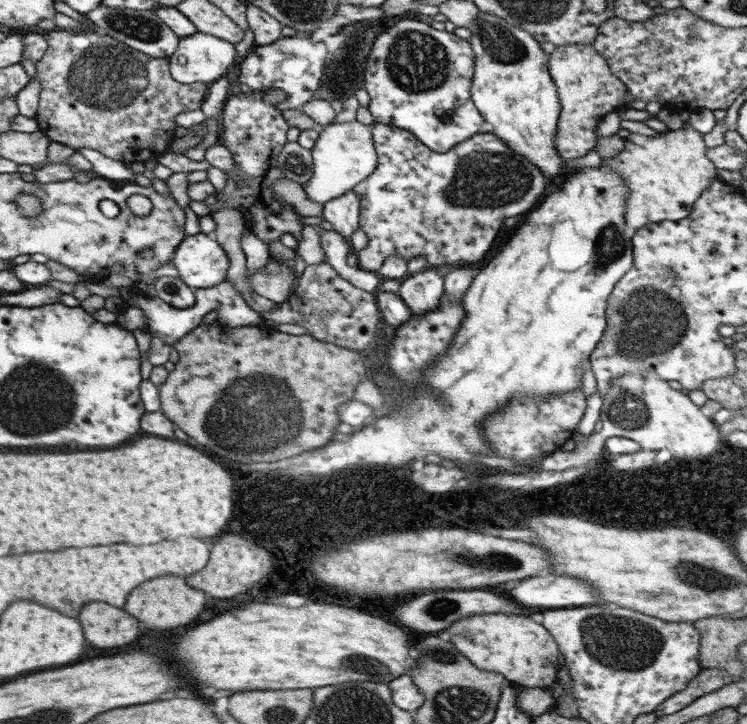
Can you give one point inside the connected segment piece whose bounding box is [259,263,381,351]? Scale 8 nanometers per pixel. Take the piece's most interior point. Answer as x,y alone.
330,309

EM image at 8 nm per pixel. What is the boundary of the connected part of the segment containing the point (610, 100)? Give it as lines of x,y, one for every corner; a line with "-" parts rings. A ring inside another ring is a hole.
590,45
556,46
548,55
547,66
560,106
554,147
564,161
585,156
596,142
597,122
607,112
616,110
627,91
625,85

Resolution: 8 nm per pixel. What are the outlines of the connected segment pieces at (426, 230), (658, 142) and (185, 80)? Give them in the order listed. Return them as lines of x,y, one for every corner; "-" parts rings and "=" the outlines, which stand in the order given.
373,122
370,125
370,133
376,152
377,164
372,170
372,173
357,183
352,191
358,196
360,209
358,216
358,226
367,237
367,245
359,252
355,252
358,259
358,267
363,271
370,271
375,274
381,268
383,260
387,256
399,256
405,262
421,256
425,258
426,269
437,269
439,266
448,266
449,268
470,268
471,264
479,262
485,256
485,253
491,248
491,244
495,242
495,236
501,228
501,222
509,216
517,216
521,212
527,212
535,202
539,202
542,197
541,192
545,188
545,177
540,174
540,170
534,167
529,160
523,158
523,155
513,152
502,140
497,138
493,133
477,133
470,136
467,140
455,144
453,148
443,153
433,152
424,144
421,144
410,132
402,131
401,128
392,127
390,124
379,124
=
682,122
677,130
649,137
630,133
621,152
603,160
603,165
619,175
628,188
624,221
631,232
650,222
676,221
691,212
694,203
715,175
714,164
705,156
702,134
=
195,31
178,40
177,49
171,57
167,58
168,71
175,82
181,84
205,83
208,86
217,78
225,75
225,71
233,64
235,58
237,56
234,44
218,39
216,36

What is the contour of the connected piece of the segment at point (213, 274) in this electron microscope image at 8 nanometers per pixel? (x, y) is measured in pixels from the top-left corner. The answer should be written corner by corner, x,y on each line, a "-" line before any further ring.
201,232
185,236
170,261
190,289
216,287
227,276
229,260
220,244

